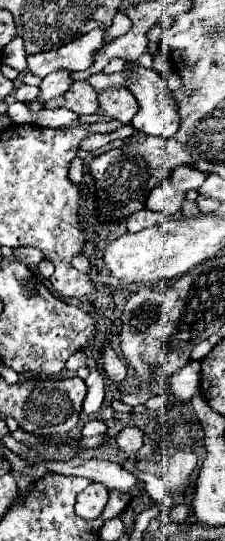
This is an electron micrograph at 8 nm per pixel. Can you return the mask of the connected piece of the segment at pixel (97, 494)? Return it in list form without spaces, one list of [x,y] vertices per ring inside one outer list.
[[[91,483],[77,495],[75,513],[85,519],[95,519],[107,503],[107,487],[103,483]]]

